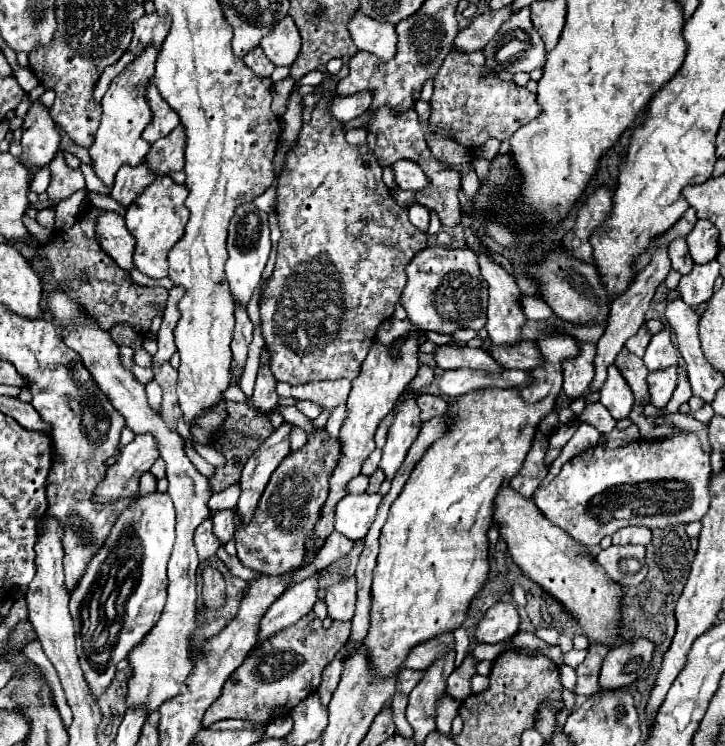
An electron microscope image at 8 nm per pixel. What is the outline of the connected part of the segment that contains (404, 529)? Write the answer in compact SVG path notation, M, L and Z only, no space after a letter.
M563 332L537 338L537 348L541 350L541 358L545 358L545 366L529 370L529 374L533 374L533 382L529 386L473 390L449 404L449 410L443 416L443 420L449 424L445 436L427 448L391 506L389 518L379 538L381 548L373 572L371 592L371 626L363 640L363 646L369 650L369 660L381 676L399 672L411 648L419 642L435 638L443 632L453 632L457 626L461 626L471 600L485 586L489 572L487 530L493 522L497 492L517 474L517 470L521 470L539 422L549 412L553 412L563 386L563 362L579 354L577 340Z

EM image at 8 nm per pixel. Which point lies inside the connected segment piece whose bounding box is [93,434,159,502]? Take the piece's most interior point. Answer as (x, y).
(122, 480)

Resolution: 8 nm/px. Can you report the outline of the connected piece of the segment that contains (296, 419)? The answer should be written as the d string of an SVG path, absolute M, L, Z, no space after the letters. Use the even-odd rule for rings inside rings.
M275 406L271 410L273 412L279 412L285 420L292 425L296 425L305 430L307 435L312 434L316 431L312 421L309 420L302 412L300 412L295 406Z

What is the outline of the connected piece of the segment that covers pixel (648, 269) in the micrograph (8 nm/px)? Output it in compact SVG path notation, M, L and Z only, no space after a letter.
M689 208L689 210L683 214L683 218L681 218L677 224L673 224L673 226L669 228L669 232L667 232L667 234L663 234L663 236L661 236L661 240L657 242L655 252L653 252L653 256L651 256L649 264L647 264L647 266L637 274L637 280L629 286L629 290L627 290L623 296L615 298L615 300L611 302L611 312L609 312L607 330L605 330L605 334L601 336L601 340L597 342L595 378L593 378L593 382L591 382L591 386L589 386L589 388L597 388L597 390L601 390L601 386L603 386L603 382L605 382L605 378L607 378L607 366L615 362L615 358L617 358L617 354L621 352L621 348L625 346L627 338L631 338L633 334L637 334L637 330L639 330L639 328L641 328L641 324L645 322L645 312L649 310L649 302L651 302L651 298L653 298L653 294L655 294L657 286L667 278L667 274L669 274L669 270L671 270L671 260L669 260L669 252L667 252L669 242L673 242L673 238L687 236L687 234L693 230L695 222L697 222L695 210L693 210L693 208Z

